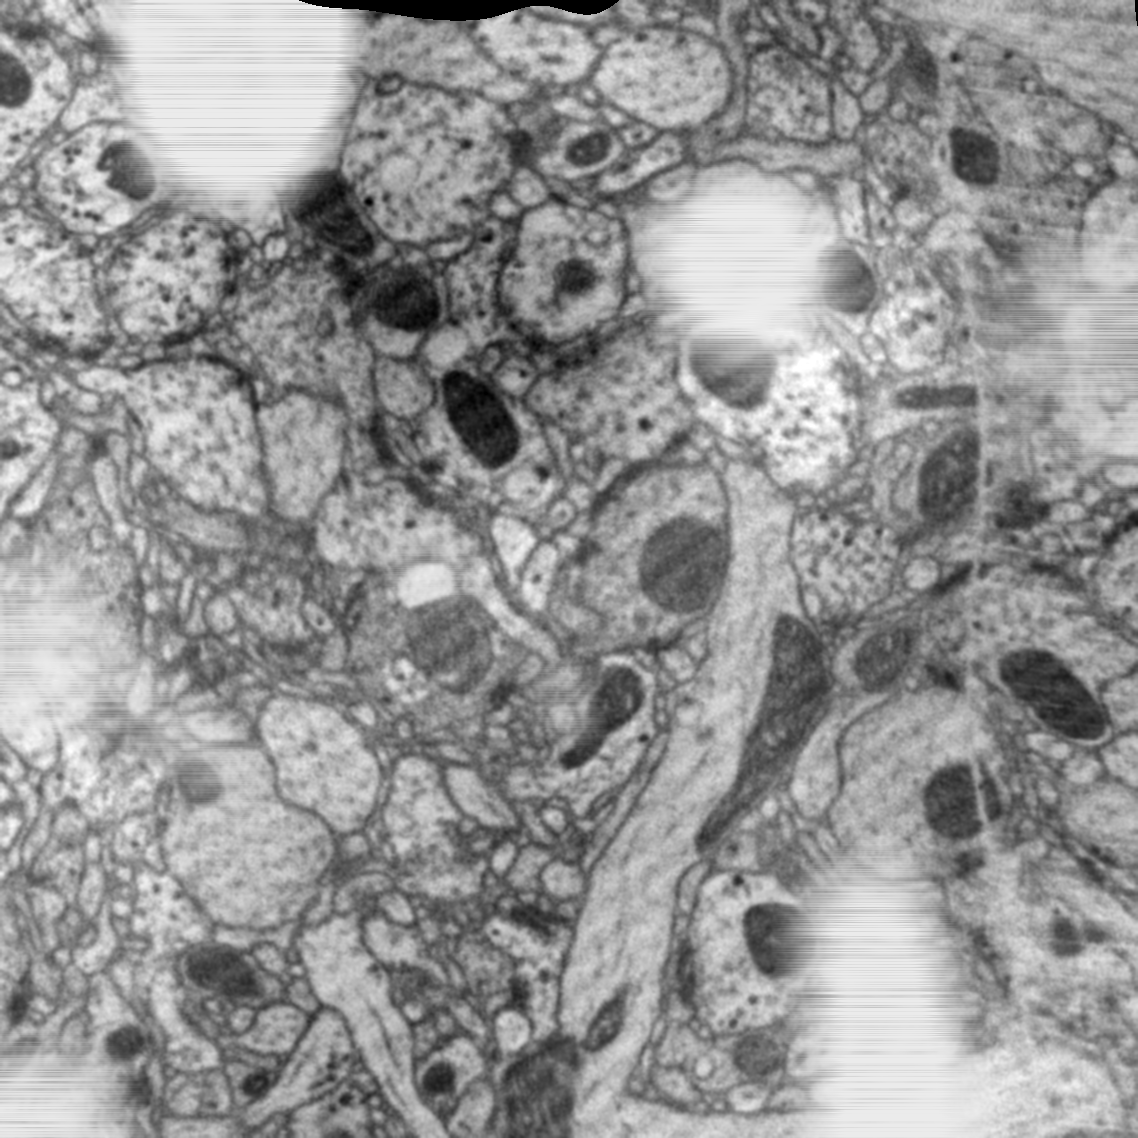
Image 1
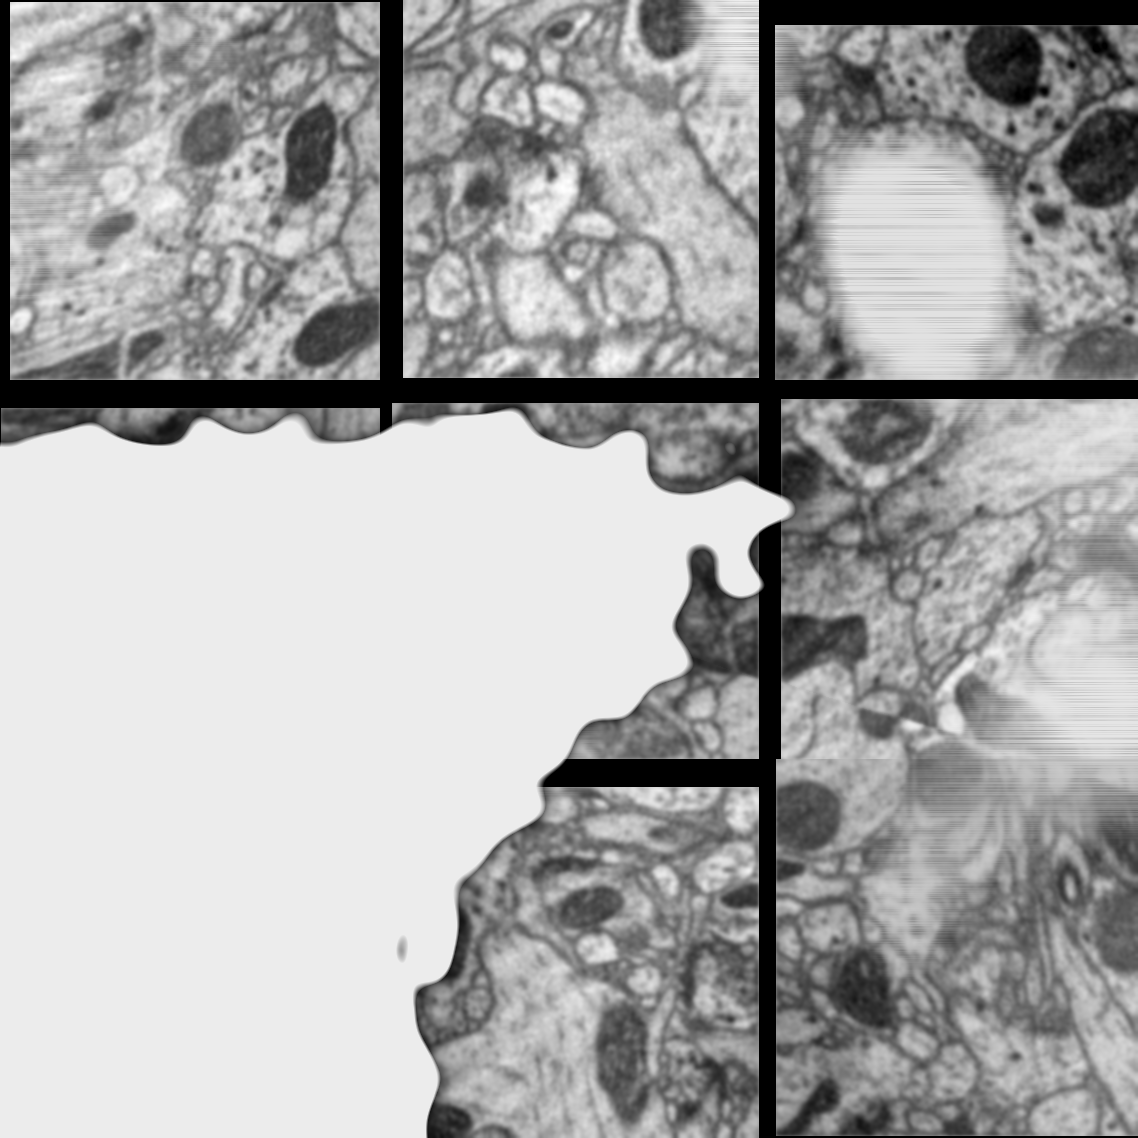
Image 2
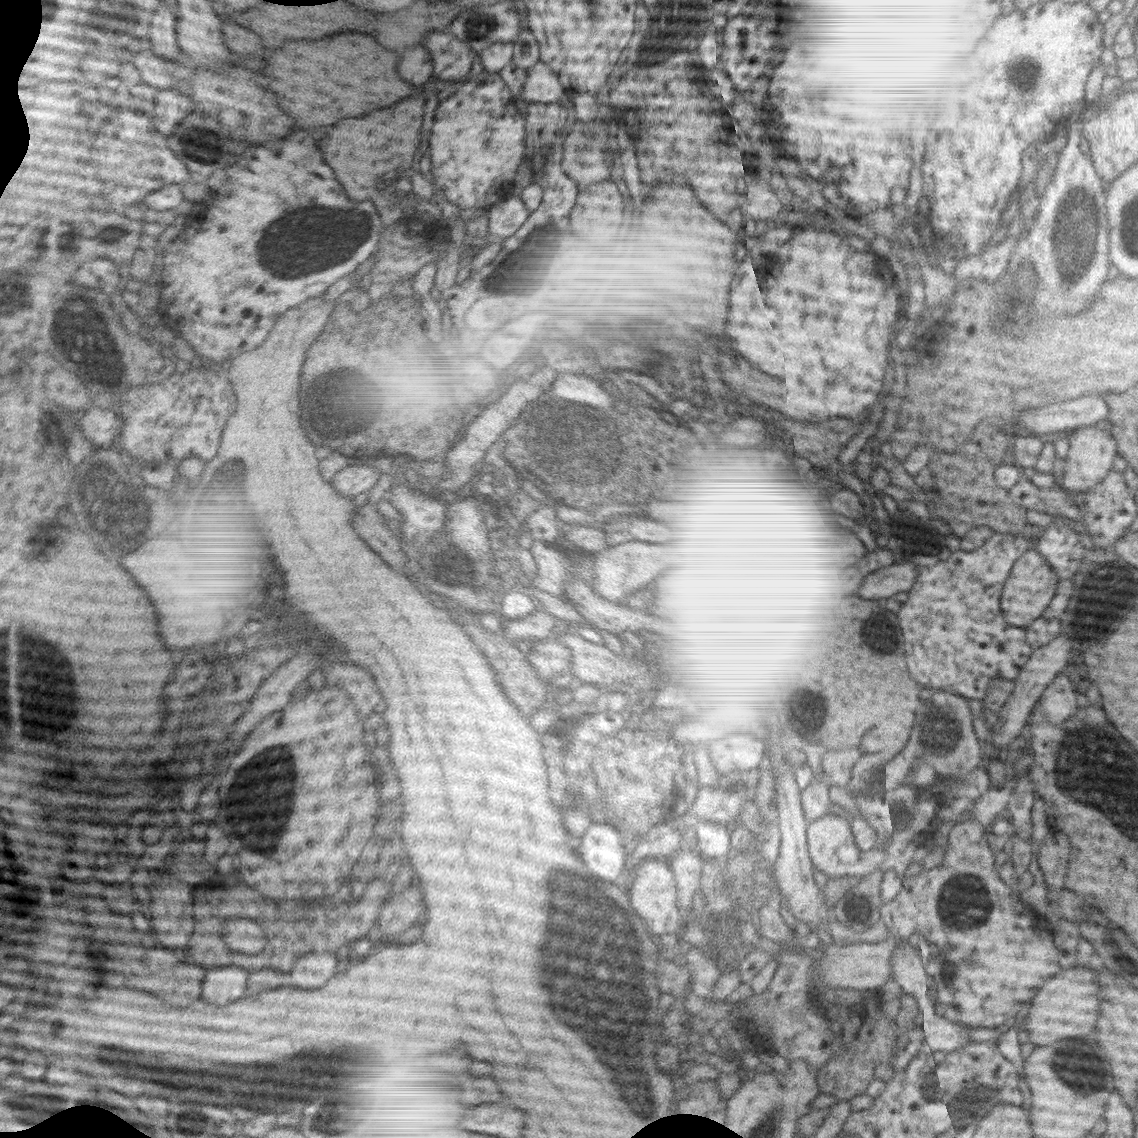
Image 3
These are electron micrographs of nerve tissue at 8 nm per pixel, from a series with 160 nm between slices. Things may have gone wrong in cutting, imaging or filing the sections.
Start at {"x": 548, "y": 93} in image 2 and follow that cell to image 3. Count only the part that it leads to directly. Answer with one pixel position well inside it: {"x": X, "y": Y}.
{"x": 539, "y": 85}

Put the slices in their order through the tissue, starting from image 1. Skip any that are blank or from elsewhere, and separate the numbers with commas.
1, 3, 2

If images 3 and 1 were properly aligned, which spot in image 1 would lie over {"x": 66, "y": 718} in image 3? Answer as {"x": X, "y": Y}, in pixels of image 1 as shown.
{"x": 935, "y": 817}

